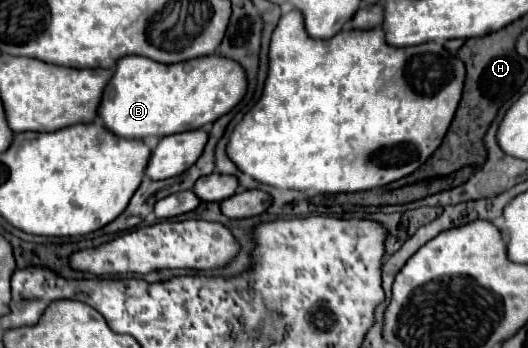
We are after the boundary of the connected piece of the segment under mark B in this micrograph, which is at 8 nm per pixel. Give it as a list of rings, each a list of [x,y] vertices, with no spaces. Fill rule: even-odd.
[[[122,56],[112,72],[110,82],[104,88],[98,118],[102,124],[120,138],[144,138],[144,136],[168,136],[176,132],[204,128],[230,112],[246,94],[246,74],[240,64],[222,56],[202,56],[178,64],[160,64],[144,56]]]

